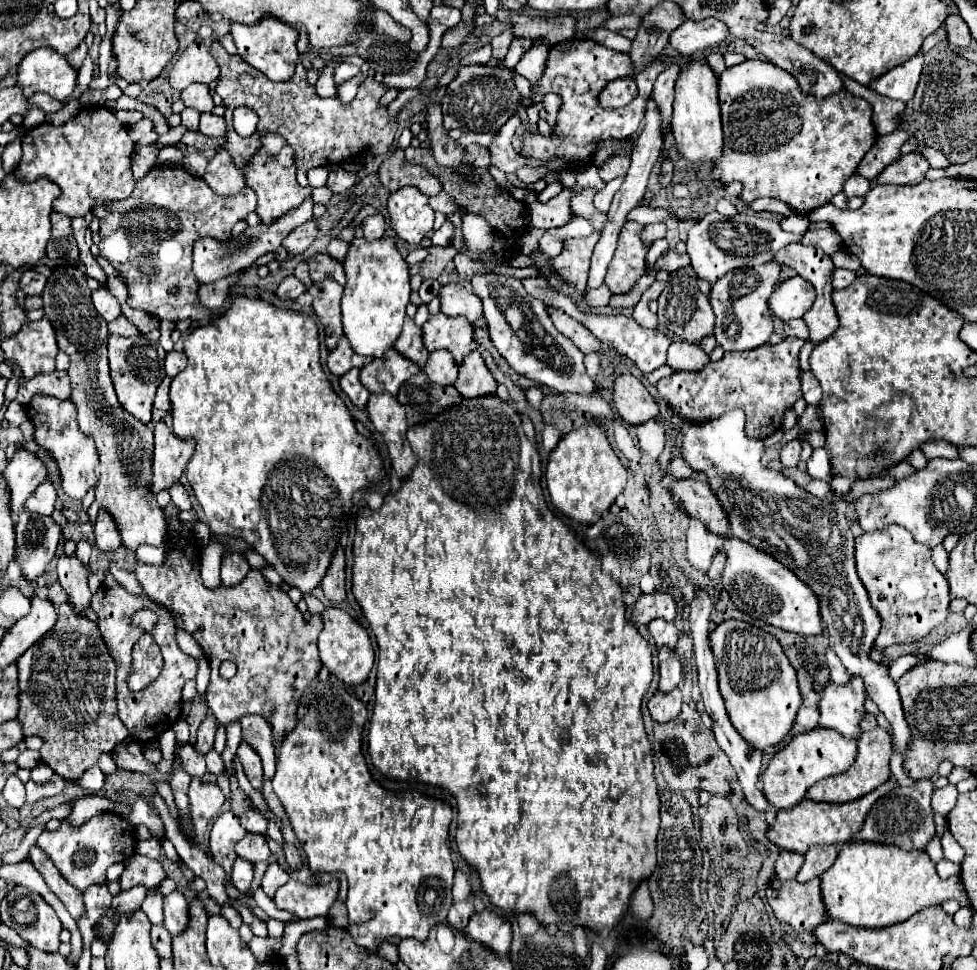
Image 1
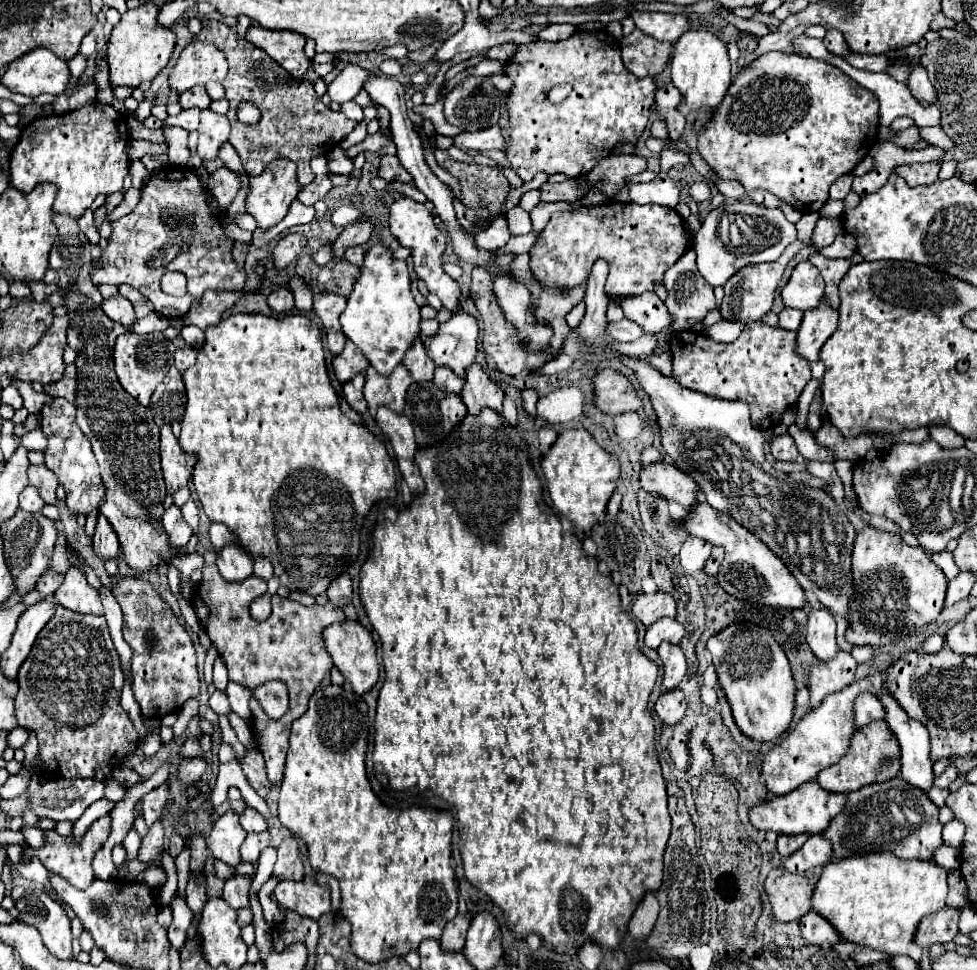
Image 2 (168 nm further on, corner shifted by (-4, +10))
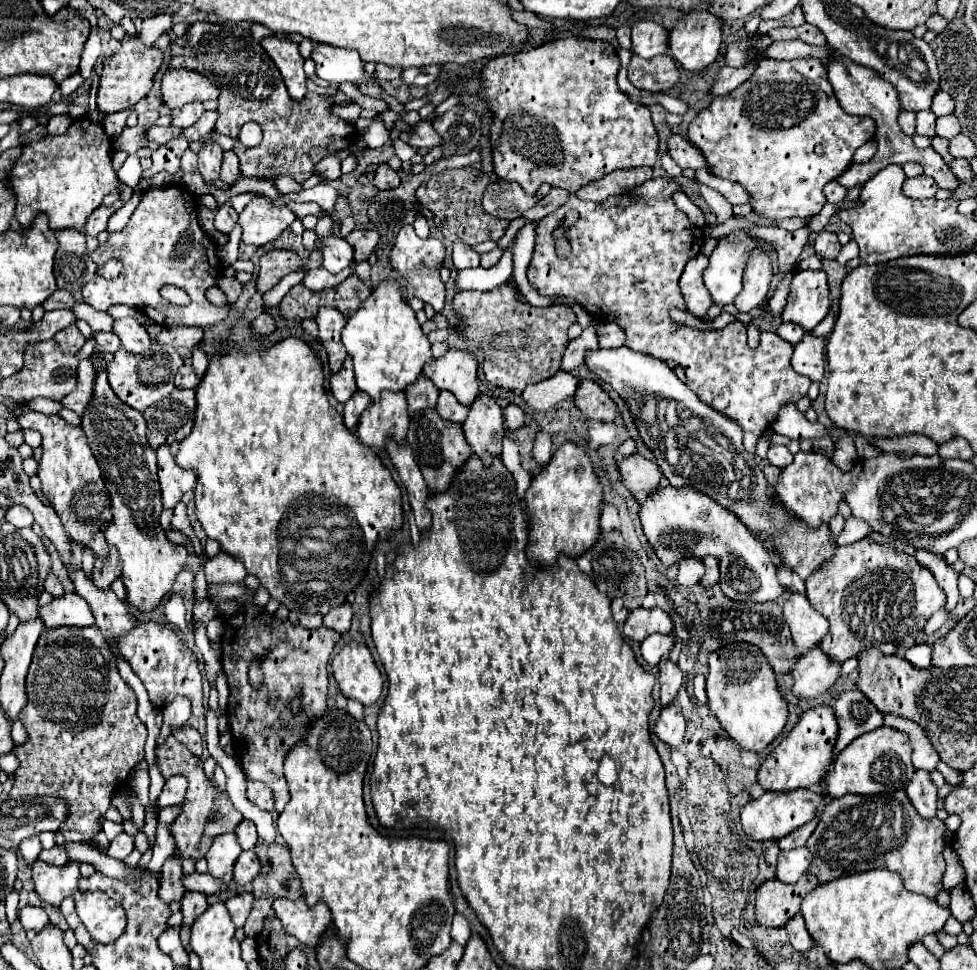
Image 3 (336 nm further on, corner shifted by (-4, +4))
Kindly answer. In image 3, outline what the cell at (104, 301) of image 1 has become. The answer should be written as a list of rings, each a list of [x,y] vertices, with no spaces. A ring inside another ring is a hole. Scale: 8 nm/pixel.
[[[125,317],[125,319],[117,319],[113,323],[113,333],[121,339],[121,345],[135,355],[141,355],[151,343],[151,335],[145,331],[145,327],[133,319],[133,317]]]

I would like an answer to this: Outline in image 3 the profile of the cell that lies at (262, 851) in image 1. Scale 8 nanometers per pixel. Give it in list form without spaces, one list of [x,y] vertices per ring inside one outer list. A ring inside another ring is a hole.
[[[253,849],[243,851],[235,863],[235,883],[237,885],[247,885],[251,883],[261,871],[261,863],[257,861],[257,855],[253,853]]]

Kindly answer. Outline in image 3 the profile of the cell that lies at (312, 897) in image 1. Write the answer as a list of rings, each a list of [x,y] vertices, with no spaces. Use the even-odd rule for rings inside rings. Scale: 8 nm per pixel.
[[[277,899],[273,903],[273,909],[285,933],[293,935],[307,947],[317,947],[319,937],[331,923],[331,913],[325,903],[317,903],[315,907],[309,907],[305,905],[303,899],[297,901]]]

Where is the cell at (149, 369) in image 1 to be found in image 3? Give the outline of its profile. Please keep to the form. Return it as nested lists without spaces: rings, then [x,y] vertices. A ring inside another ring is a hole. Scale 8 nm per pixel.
[[[119,349],[115,353],[115,359],[107,367],[107,379],[115,395],[129,407],[143,411],[155,401],[161,401],[161,397],[167,397],[173,391],[173,377],[183,365],[181,355],[175,349],[167,349],[167,353],[157,353],[151,357],[137,357],[127,353],[125,349]]]

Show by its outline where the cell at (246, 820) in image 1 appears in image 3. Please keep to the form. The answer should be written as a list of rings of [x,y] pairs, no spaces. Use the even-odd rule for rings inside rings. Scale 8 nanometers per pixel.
[[[243,819],[237,829],[235,829],[235,835],[237,835],[237,843],[241,845],[241,849],[253,849],[255,841],[257,841],[257,829],[255,829],[255,823],[253,821],[247,821]]]

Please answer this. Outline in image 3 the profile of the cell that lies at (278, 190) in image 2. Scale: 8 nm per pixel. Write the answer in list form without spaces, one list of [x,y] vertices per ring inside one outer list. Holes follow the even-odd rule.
[[[255,197],[241,213],[241,241],[247,245],[263,247],[269,241],[277,239],[285,227],[289,227],[297,215],[287,207],[273,207],[267,197]]]

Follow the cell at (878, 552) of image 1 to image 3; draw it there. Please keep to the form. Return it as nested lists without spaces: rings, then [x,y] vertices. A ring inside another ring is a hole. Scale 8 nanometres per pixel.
[[[869,539],[835,547],[833,557],[807,577],[805,595],[809,603],[829,621],[829,633],[819,641],[819,647],[837,663],[857,657],[857,653],[869,647],[877,647],[887,655],[903,655],[903,651],[917,643],[915,639],[927,619],[945,605],[945,593],[937,585],[933,573],[919,565],[913,555],[907,555],[885,543],[873,543]]]

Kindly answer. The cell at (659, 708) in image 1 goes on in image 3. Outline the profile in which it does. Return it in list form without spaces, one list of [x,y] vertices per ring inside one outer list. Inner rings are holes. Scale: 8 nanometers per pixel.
[[[679,703],[661,709],[661,715],[655,725],[655,735],[669,747],[679,747],[685,737],[685,717]]]

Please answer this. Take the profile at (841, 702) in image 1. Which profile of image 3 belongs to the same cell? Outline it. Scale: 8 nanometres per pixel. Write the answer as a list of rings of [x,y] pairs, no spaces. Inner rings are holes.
[[[819,647],[803,653],[797,657],[791,677],[793,687],[791,693],[797,697],[817,697],[833,687],[833,683],[839,677],[841,663],[829,661],[825,653],[821,653]]]

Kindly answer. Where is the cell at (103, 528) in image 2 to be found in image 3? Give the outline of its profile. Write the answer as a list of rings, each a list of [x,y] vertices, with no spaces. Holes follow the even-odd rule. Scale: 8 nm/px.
[[[109,549],[109,557],[95,561],[95,569],[93,569],[93,583],[99,589],[109,589],[111,583],[115,579],[121,577],[121,561],[117,557],[117,549]]]

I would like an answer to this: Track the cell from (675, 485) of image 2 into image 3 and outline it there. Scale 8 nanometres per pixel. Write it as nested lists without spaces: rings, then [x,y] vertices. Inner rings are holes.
[[[633,453],[621,461],[617,461],[617,469],[621,475],[621,483],[631,493],[649,493],[661,487],[661,471],[659,467],[645,459],[641,453]]]

